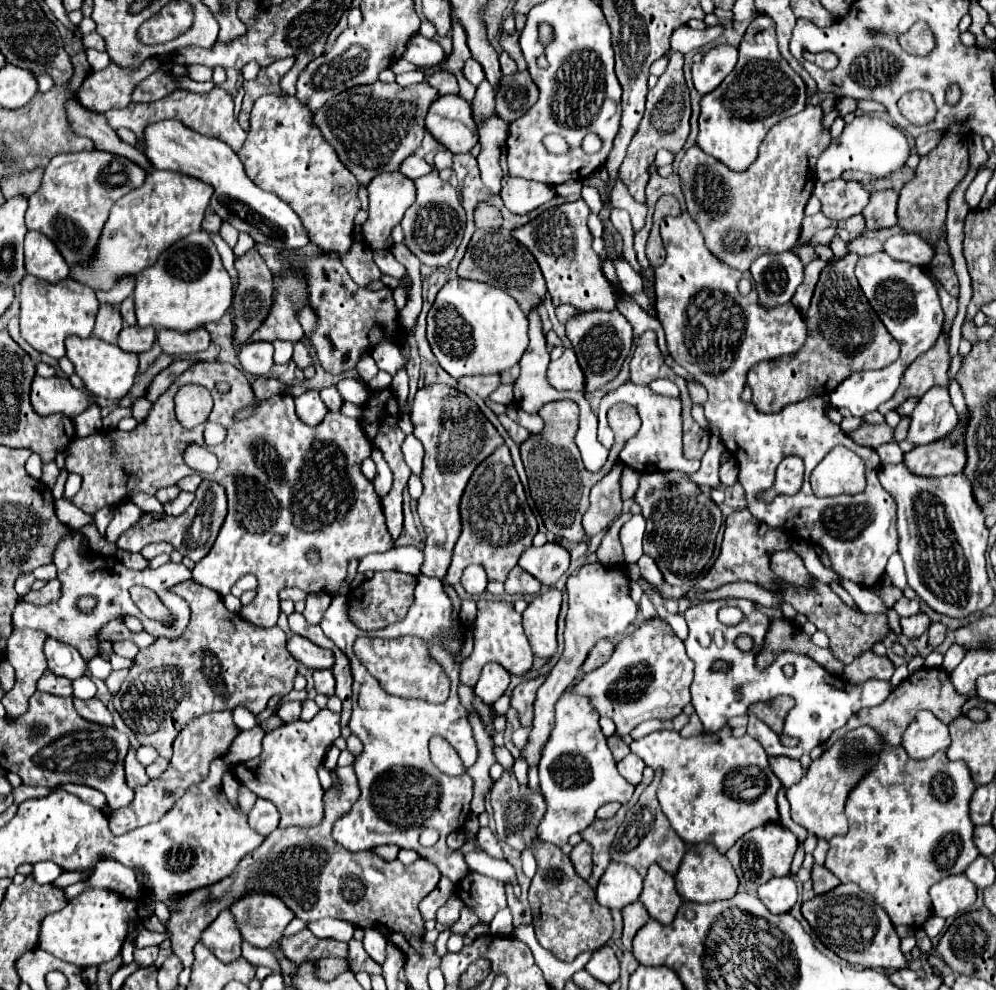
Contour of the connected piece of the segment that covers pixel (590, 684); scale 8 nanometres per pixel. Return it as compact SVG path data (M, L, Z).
M645 620L641 628L625 636L613 656L597 670L587 672L581 682L575 682L571 692L595 694L589 696L591 706L599 716L615 722L617 734L627 736L639 722L645 720L673 720L691 702L689 686L693 680L693 662L689 660L683 640L675 636L671 626L661 620Z

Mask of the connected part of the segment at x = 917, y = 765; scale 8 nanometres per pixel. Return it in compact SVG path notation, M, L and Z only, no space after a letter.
M883 744L881 760L877 768L853 788L849 794L845 812L849 818L849 832L829 840L829 852L825 868L833 872L841 882L853 882L863 892L871 894L875 902L889 914L893 924L905 924L911 928L923 926L931 916L929 888L949 874L963 874L967 866L979 856L971 836L973 824L969 820L969 800L975 792L969 768L965 762L951 762L945 752L937 752L929 760L913 760L907 752L897 746Z

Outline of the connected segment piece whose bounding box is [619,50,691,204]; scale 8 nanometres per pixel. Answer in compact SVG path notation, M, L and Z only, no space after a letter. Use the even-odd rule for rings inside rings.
M669 50L669 66L661 74L655 88L651 88L647 94L645 116L643 116L639 130L633 136L633 140L627 148L627 156L619 168L619 176L621 176L623 184L629 188L629 194L637 202L645 204L645 186L649 180L649 166L651 166L657 150L667 148L671 152L679 152L683 148L683 144L689 136L689 118L691 118L691 104L689 104L689 90L687 90L687 84L683 78L683 54Z

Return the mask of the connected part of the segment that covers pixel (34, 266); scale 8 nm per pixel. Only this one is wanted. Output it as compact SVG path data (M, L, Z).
M29 230L25 236L25 270L49 284L57 284L69 276L69 266L55 244L37 230Z

